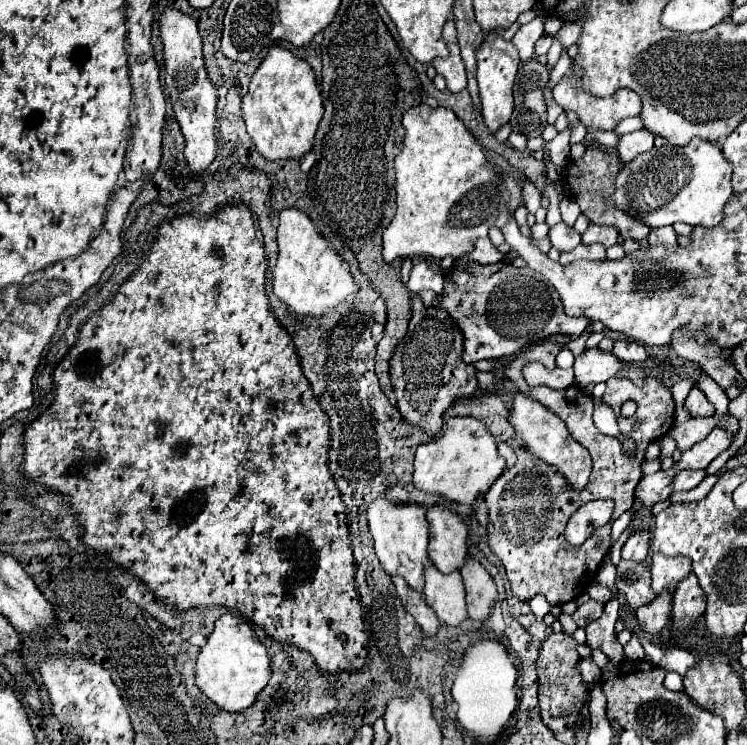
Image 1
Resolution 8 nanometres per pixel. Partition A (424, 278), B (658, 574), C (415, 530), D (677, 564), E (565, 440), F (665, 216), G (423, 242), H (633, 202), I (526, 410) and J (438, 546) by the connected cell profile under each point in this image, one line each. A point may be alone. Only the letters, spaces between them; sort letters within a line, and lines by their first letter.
A
B D
C
E I
F H
G
J

